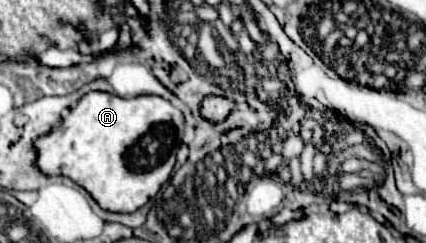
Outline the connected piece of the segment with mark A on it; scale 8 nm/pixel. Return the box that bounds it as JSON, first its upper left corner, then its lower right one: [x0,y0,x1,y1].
[36,92,182,214]

